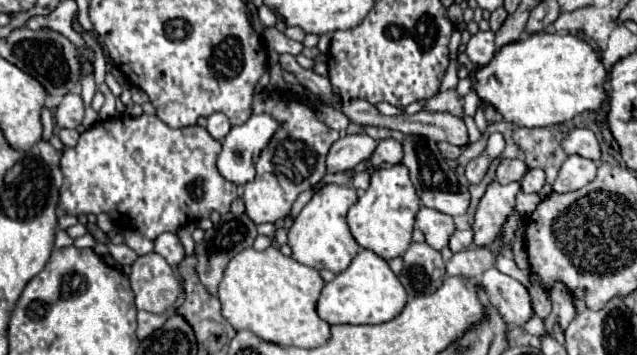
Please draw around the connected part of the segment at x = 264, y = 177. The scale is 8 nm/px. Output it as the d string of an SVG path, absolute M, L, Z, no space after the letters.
M272 90L260 92L254 96L252 102L254 114L270 114L280 126L264 152L256 162L256 178L244 186L244 204L246 214L254 224L276 222L290 214L290 208L300 192L312 188L320 182L326 174L326 154L328 148L340 138L340 134L328 128L324 122L318 120L316 110L308 106L304 100L296 100L296 96L288 94L286 90Z

